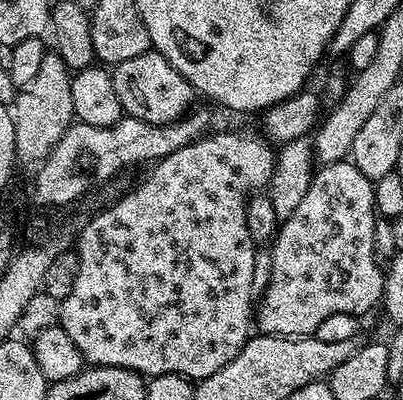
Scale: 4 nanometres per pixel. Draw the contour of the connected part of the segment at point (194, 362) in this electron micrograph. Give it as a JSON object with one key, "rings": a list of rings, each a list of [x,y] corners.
{"rings":[[[216,133],[205,135],[199,141],[190,143],[174,155],[166,155],[151,166],[152,174],[141,183],[137,189],[129,191],[125,197],[120,197],[109,209],[96,213],[84,225],[80,237],[75,238],[74,254],[76,253],[76,278],[60,305],[59,325],[70,335],[74,347],[83,355],[89,366],[109,365],[122,367],[129,373],[138,373],[145,379],[158,375],[182,375],[193,383],[205,381],[214,371],[226,367],[238,351],[247,343],[250,330],[254,325],[254,255],[257,246],[250,239],[250,231],[246,231],[246,211],[249,197],[261,192],[272,178],[276,166],[276,153],[269,140],[256,133]]]}

